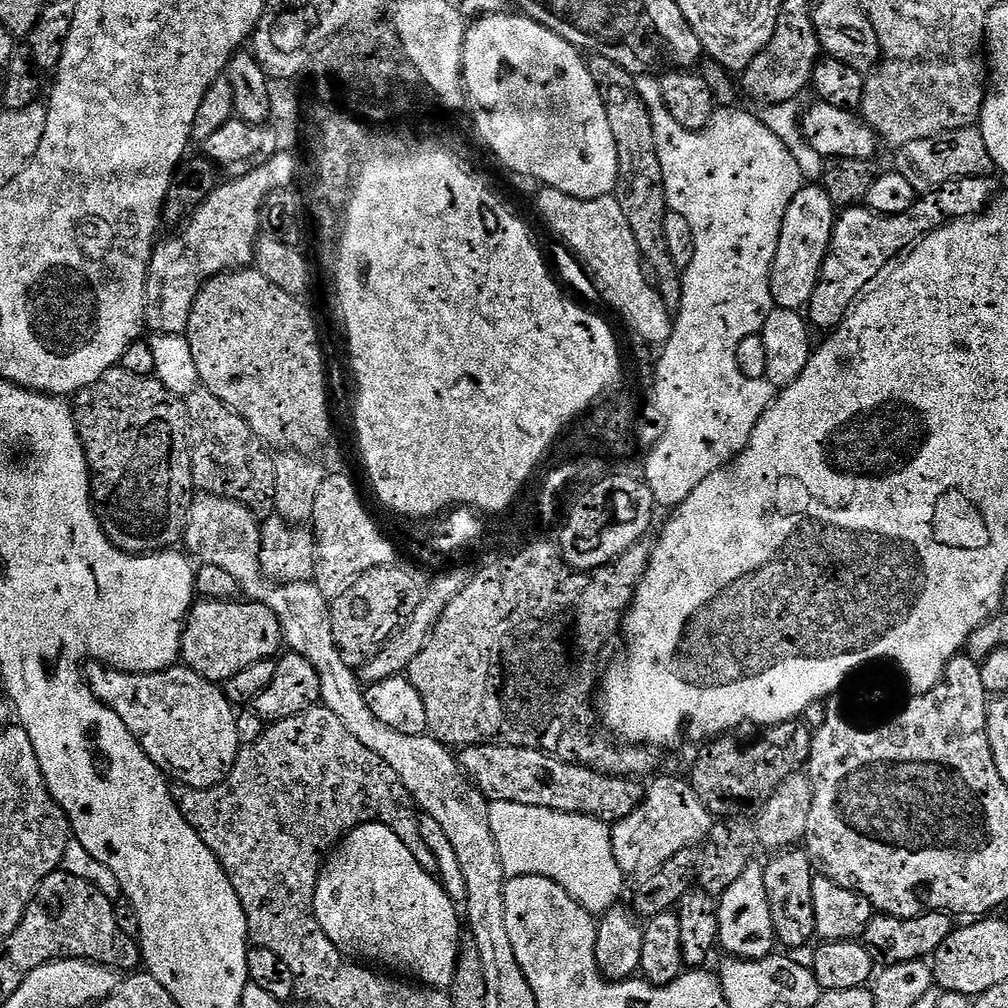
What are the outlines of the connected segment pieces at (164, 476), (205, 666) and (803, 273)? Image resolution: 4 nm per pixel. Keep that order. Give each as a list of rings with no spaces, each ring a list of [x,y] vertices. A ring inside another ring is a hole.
[[[117,366],[76,393],[74,415],[92,478],[92,507],[113,546],[124,552],[145,554],[179,545],[194,492],[187,403],[171,393],[155,375],[130,374],[130,370]]]
[[[201,599],[199,602],[193,603],[191,612],[187,616],[187,621],[184,625],[183,632],[183,651],[182,651],[182,660],[187,667],[196,671],[199,675],[204,676],[206,679],[213,682],[225,682],[232,678],[234,675],[238,674],[241,668],[248,667],[256,660],[266,660],[269,658],[274,658],[279,655],[279,648],[283,647],[284,644],[284,634],[279,629],[280,623],[278,618],[271,610],[265,606],[265,604],[258,603],[256,601],[249,600],[233,600],[224,602],[222,600],[211,600],[211,599]]]
[[[805,186],[794,194],[794,202],[786,206],[786,218],[782,218],[782,234],[778,238],[778,250],[772,263],[772,303],[777,308],[807,309],[820,282],[820,272],[828,257],[828,247],[834,234],[838,207],[823,186]]]

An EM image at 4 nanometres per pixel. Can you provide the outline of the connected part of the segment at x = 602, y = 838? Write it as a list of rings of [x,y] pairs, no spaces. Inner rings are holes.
[[[494,800],[489,803],[490,830],[498,846],[505,877],[541,876],[558,882],[587,912],[603,914],[621,903],[626,877],[618,866],[612,845],[612,829],[603,820],[582,814],[566,814],[538,806],[522,806],[518,802]]]

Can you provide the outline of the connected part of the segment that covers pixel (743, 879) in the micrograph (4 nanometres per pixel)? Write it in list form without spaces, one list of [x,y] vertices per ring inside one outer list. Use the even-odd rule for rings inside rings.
[[[751,862],[746,866],[730,888],[718,897],[718,930],[720,931],[719,947],[728,951],[729,957],[738,960],[761,960],[773,955],[777,947],[774,922],[770,918],[770,902],[766,898],[766,878],[764,864]]]

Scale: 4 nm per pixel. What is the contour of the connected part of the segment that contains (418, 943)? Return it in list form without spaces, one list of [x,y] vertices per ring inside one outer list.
[[[379,822],[360,824],[332,849],[323,861],[313,906],[322,930],[345,957],[372,966],[385,964],[388,968],[397,968],[408,975],[405,977],[441,990],[451,989],[460,954],[462,916],[456,913],[456,908],[443,884],[419,865],[406,842]]]

